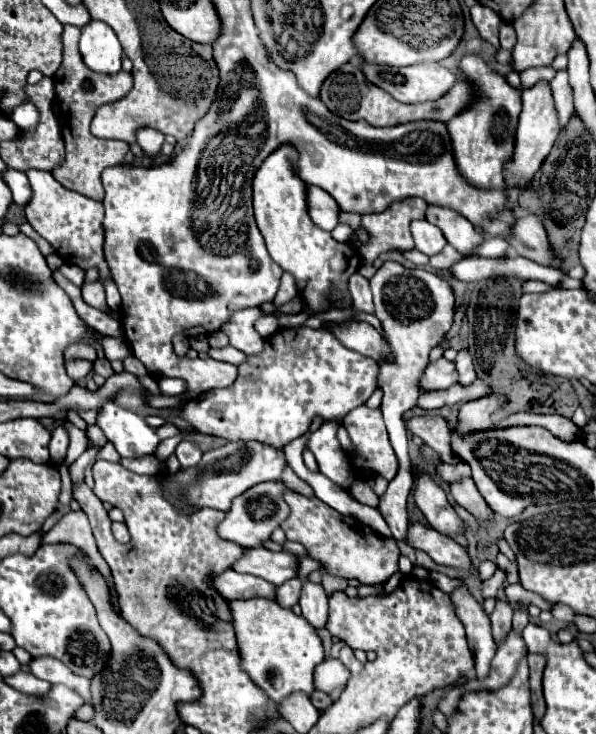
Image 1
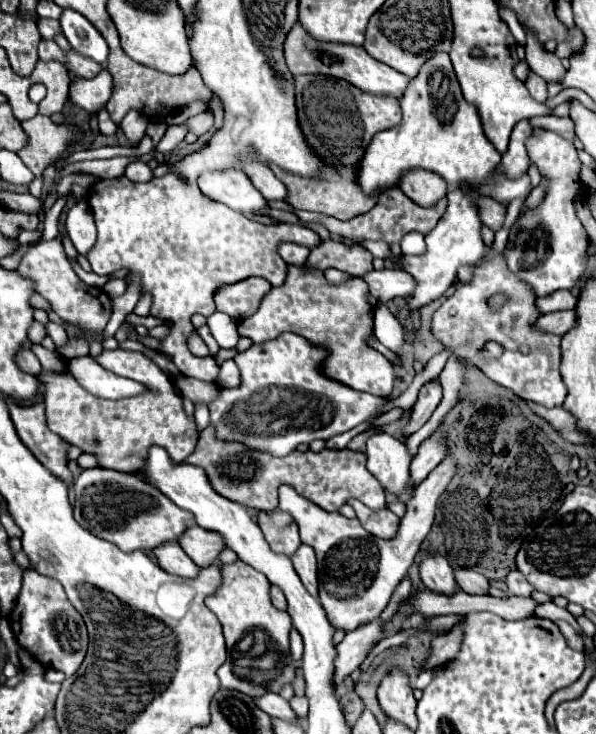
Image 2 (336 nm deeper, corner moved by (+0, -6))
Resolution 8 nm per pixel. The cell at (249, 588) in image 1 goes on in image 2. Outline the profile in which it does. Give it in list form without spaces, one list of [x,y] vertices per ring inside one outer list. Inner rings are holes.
[[[175,541],[155,547],[153,553],[157,555],[159,565],[167,573],[173,573],[173,575],[179,575],[179,577],[185,577],[185,579],[193,579],[201,571],[199,567],[195,567],[195,563],[191,563],[191,559],[187,559],[187,553]]]

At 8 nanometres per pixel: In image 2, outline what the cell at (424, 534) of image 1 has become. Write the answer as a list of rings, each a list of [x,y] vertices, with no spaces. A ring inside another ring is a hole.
[[[349,499],[347,501],[355,511],[357,511],[357,519],[361,521],[361,525],[375,537],[383,537],[383,539],[393,539],[399,531],[399,517],[395,513],[391,513],[389,509],[379,509],[379,511],[371,511],[367,507],[363,507],[363,503],[359,503],[357,499]]]

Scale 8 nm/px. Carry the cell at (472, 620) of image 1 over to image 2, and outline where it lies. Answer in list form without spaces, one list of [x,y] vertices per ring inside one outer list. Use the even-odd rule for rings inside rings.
[[[431,555],[431,557],[423,559],[419,573],[421,573],[421,581],[425,583],[425,587],[433,593],[455,595],[459,589],[455,583],[453,569],[451,569],[449,561],[443,559],[441,555]]]

